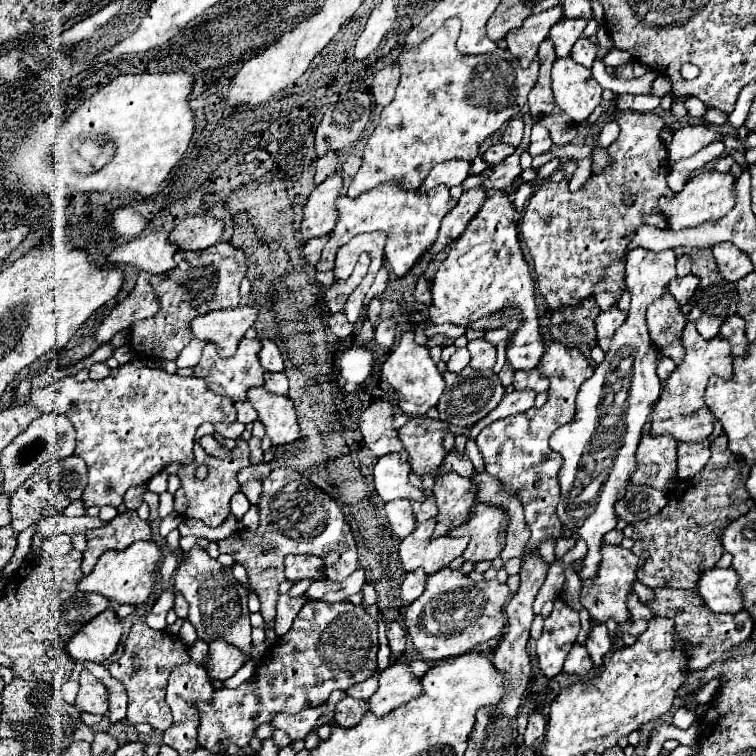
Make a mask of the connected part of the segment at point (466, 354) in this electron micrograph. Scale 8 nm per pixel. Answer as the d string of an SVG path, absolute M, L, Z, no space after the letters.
M464 347L464 349L456 349L456 353L450 357L450 361L448 361L448 369L454 373L458 373L458 371L462 371L466 365L470 363L470 351Z

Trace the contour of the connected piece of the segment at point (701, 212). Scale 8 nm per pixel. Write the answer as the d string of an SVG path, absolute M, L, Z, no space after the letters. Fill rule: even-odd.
M702 171L696 177L692 177L678 195L674 195L672 199L660 199L660 207L664 211L664 217L668 219L670 229L678 231L684 227L698 227L702 223L722 219L736 205L734 183L736 183L736 177L732 173Z

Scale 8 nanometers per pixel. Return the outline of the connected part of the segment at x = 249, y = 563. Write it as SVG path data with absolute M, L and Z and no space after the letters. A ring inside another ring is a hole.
M278 467L260 479L262 497L260 497L260 525L252 531L236 531L232 537L218 541L220 553L228 553L236 563L244 565L250 586L260 601L260 613L266 621L266 641L276 639L274 619L276 619L276 601L280 597L278 587L284 581L284 557L292 553L316 555L324 559L324 573L332 581L346 579L354 569L358 569L358 545L346 515L338 501L314 485L308 477L298 473L292 467Z

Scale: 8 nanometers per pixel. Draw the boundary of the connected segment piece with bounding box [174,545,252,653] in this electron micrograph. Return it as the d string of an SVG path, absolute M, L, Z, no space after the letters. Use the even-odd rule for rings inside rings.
M198 545L186 553L186 559L180 563L174 575L174 587L184 595L184 599L190 603L190 623L196 627L198 637L210 641L212 635L216 639L228 641L248 653L252 649L250 639L250 613L248 613L248 591L236 581L230 567L220 565L216 559L212 559L206 549L200 549Z

